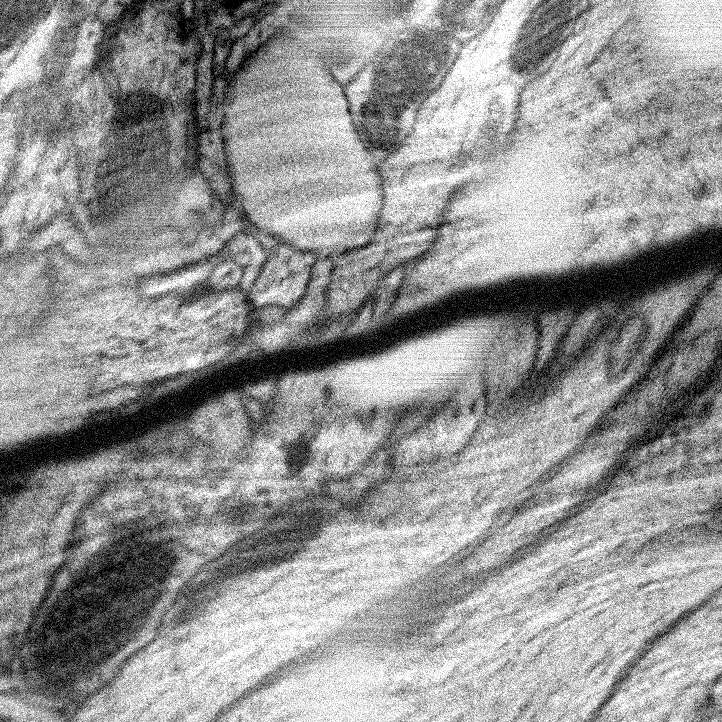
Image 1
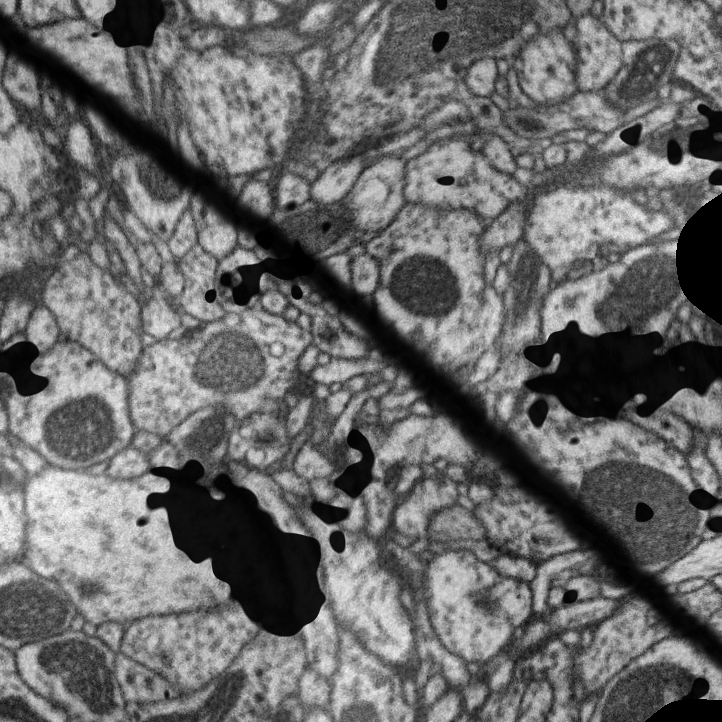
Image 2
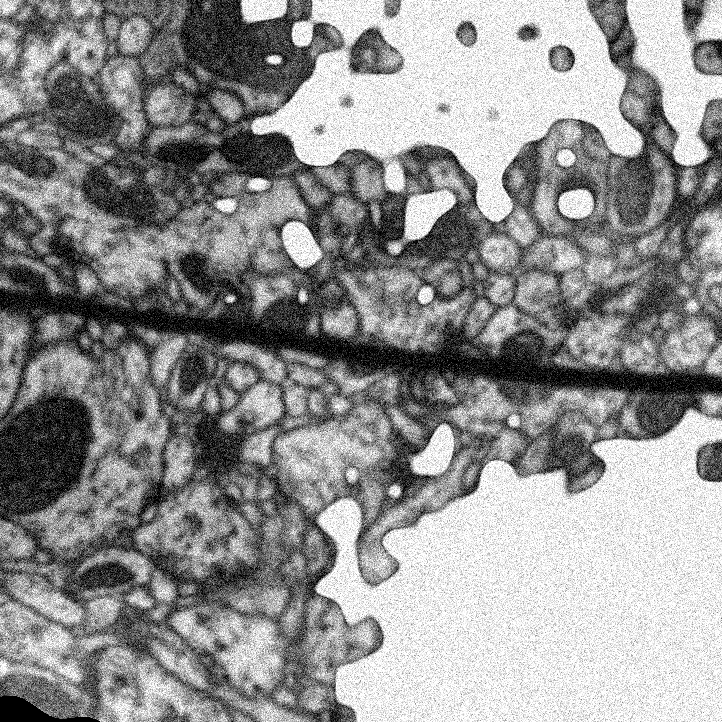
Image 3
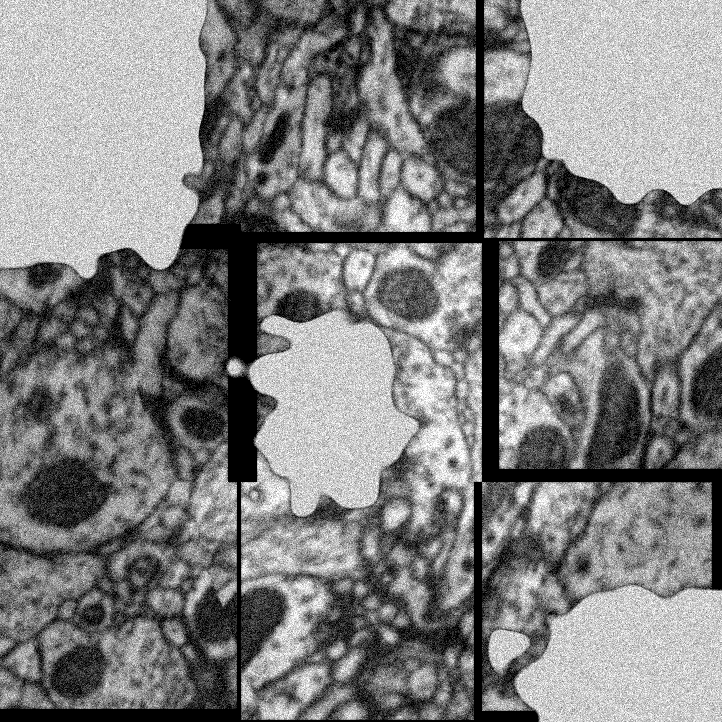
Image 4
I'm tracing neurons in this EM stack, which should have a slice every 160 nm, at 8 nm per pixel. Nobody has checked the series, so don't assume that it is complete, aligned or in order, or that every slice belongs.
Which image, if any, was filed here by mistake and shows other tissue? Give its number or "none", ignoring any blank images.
1

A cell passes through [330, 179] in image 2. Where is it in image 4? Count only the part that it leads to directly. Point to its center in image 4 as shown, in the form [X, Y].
[341, 176]

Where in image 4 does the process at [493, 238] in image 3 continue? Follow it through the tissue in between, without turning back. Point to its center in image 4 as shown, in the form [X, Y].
[518, 201]

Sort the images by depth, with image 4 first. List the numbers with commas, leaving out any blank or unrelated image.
4, 2, 3

